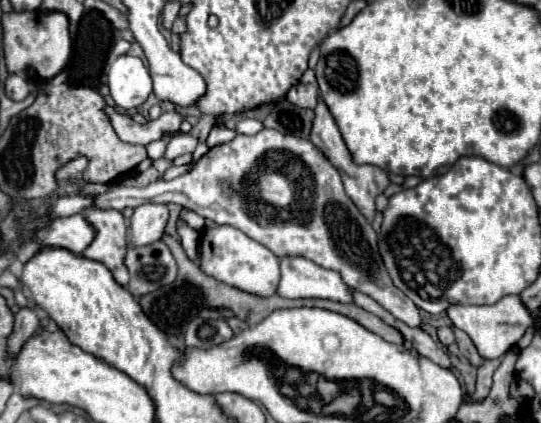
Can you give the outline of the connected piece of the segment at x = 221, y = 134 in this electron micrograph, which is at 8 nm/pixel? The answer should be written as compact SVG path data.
M217 124L217 126L211 130L209 138L207 138L207 146L213 148L213 146L223 144L223 142L229 142L229 140L233 140L233 138L235 138L235 132L233 132L233 130L225 128L223 124Z

